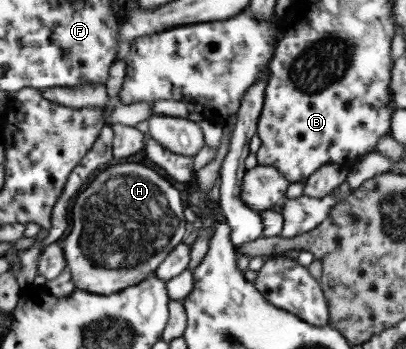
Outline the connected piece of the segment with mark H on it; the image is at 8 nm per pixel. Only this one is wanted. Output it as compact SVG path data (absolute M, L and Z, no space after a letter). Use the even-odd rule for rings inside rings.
M120 163L118 165L108 166L105 170L100 171L94 180L75 198L71 206L71 231L62 242L63 251L67 261L73 283L77 289L86 290L93 294L117 294L130 286L137 286L150 278L157 272L162 262L166 261L166 257L182 243L186 236L186 218L184 218L184 202L182 202L182 191L178 190L174 185L174 181L170 178L160 176L158 172L152 170L142 163Z

